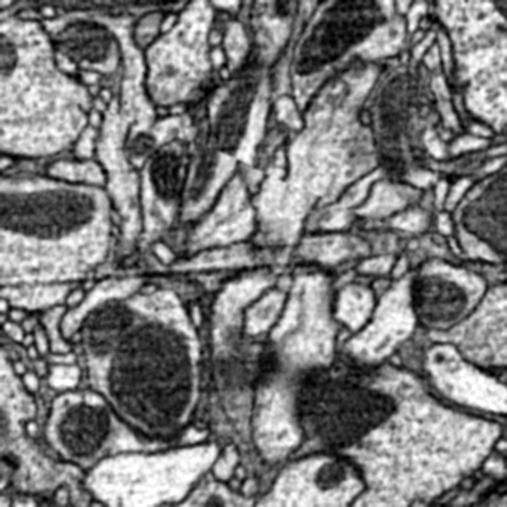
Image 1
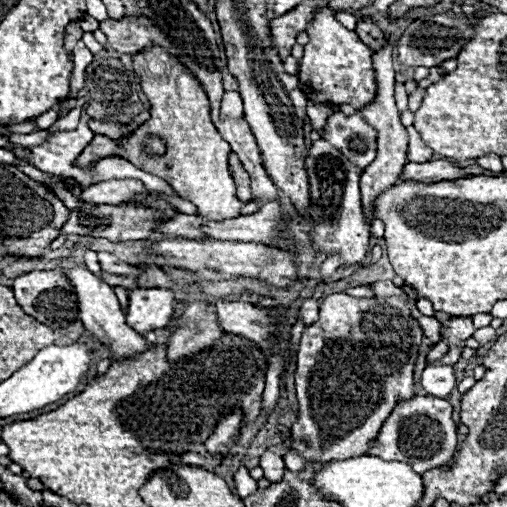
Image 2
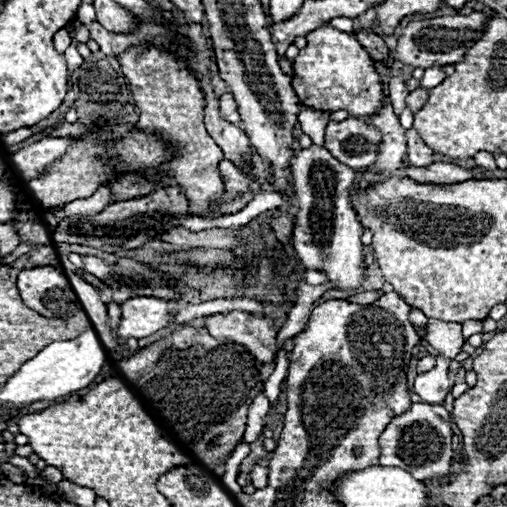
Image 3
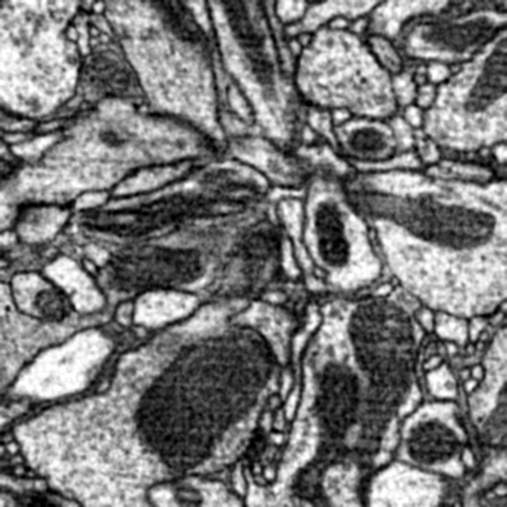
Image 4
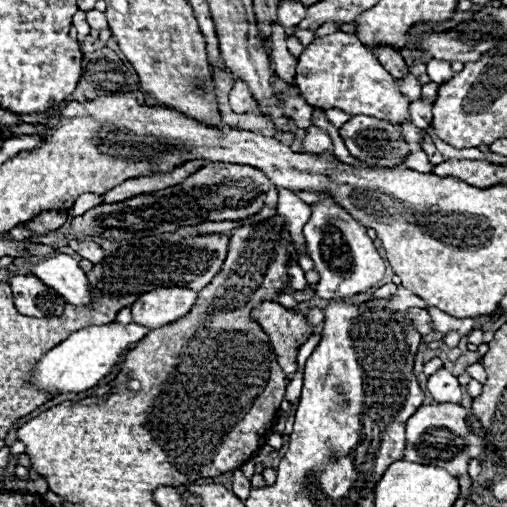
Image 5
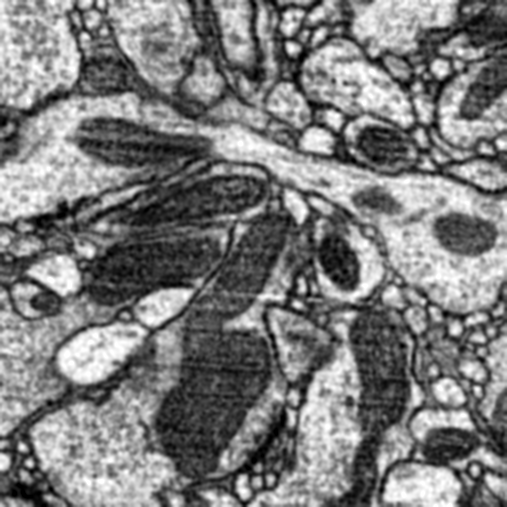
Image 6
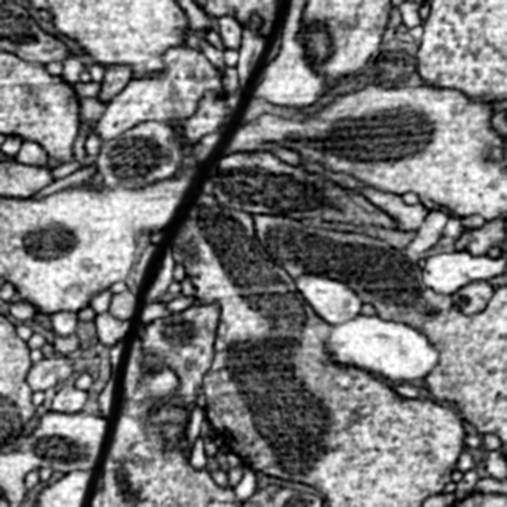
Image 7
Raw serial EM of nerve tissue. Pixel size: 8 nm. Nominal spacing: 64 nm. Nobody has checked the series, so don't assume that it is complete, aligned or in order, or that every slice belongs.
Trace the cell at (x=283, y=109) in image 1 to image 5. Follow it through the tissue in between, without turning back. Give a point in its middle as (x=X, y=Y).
(x=241, y=101)

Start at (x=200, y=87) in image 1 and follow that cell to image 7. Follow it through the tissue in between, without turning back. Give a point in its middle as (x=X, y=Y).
(x=173, y=95)

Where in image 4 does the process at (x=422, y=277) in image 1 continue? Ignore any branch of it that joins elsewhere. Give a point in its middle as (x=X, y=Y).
(x=36, y=296)

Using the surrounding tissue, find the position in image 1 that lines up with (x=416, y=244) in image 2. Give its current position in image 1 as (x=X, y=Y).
(x=82, y=241)

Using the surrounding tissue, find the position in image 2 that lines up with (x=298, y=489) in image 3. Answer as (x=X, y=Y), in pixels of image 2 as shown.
(x=309, y=482)

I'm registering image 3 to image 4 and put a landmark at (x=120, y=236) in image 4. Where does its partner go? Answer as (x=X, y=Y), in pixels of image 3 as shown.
(x=109, y=243)

